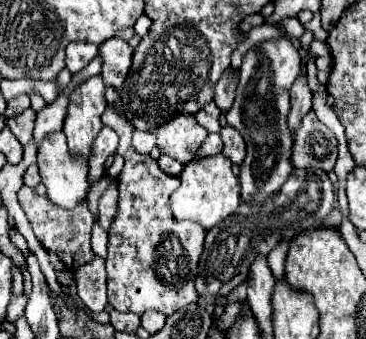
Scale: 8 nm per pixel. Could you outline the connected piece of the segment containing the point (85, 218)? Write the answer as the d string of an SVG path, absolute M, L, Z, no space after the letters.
M22 187L18 191L18 201L20 201L38 241L46 249L54 251L62 259L62 263L68 267L68 271L76 271L78 265L82 265L94 257L92 247L90 247L94 215L88 211L86 205L80 205L78 209L74 209L74 213L66 213L66 209L58 209L58 205L50 205L50 201L46 201L46 197L36 195L36 191L30 187Z

